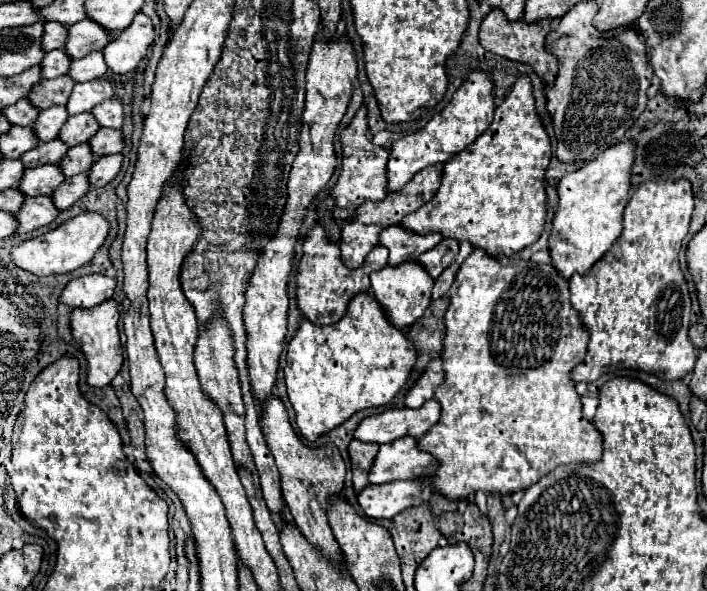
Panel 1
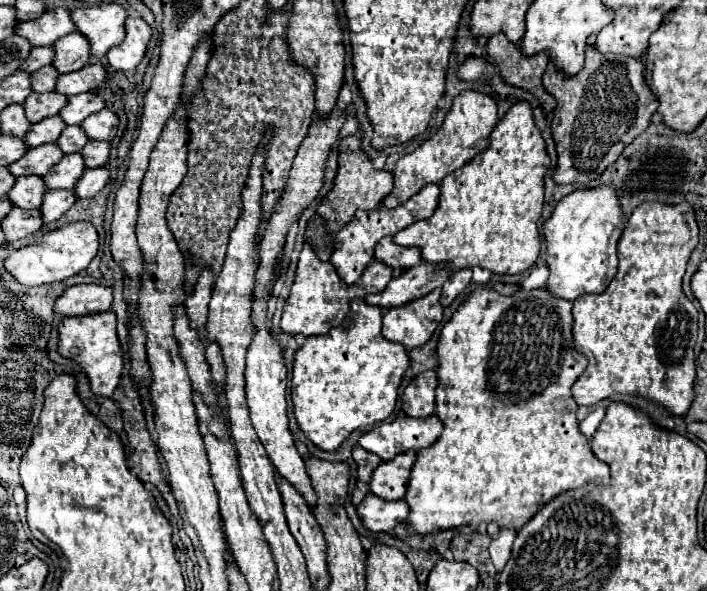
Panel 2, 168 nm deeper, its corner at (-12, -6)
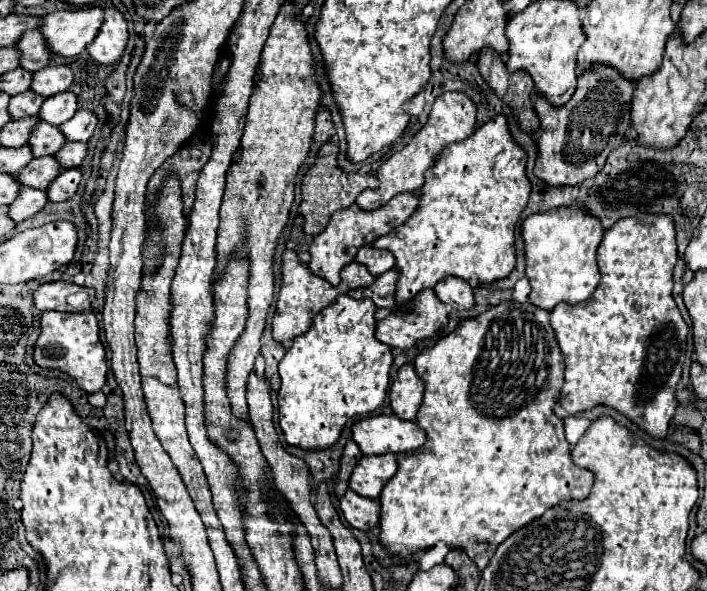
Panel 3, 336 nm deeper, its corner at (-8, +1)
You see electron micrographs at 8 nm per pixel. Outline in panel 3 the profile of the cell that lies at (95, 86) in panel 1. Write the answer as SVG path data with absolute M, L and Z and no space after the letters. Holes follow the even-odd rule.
M62 91L48 97L40 109L40 117L52 125L62 125L64 121L72 119L78 111L78 97L72 91Z

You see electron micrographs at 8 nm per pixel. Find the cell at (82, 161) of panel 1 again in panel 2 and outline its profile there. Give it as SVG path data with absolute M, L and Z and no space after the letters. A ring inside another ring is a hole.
M68 154L60 160L60 164L56 164L56 168L50 168L42 180L50 190L62 190L62 188L72 188L76 184L76 180L82 176L84 172L84 160L82 156L76 154Z

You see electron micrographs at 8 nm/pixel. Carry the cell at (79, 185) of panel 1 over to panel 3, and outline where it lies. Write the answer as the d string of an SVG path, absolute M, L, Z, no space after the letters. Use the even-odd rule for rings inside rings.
M22 187L20 189L20 197L10 205L10 213L12 213L12 219L16 223L24 221L24 219L30 219L34 217L36 213L40 213L48 203L48 193L46 191L40 191L40 189L28 189L28 187Z

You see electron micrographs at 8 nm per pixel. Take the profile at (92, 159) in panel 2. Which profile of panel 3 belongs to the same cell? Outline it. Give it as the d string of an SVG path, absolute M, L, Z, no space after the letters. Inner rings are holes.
M70 141L68 145L64 145L64 149L60 149L60 153L56 153L54 157L62 163L64 169L72 169L72 167L80 167L84 157L88 153L88 145L80 143L80 141Z

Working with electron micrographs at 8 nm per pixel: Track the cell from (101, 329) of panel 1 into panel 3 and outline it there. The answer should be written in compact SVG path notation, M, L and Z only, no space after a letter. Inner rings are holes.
M44 311L42 313L42 333L34 347L34 361L44 369L66 371L78 381L80 389L86 393L100 391L106 385L106 349L98 337L98 319L94 311L88 313L63 313Z

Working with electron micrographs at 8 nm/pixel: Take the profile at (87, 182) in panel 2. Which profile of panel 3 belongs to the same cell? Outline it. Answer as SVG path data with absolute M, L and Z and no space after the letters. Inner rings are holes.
M80 169L62 171L62 175L56 177L56 181L52 181L52 185L48 187L48 199L50 201L70 199L76 193L80 181L82 181L82 171Z

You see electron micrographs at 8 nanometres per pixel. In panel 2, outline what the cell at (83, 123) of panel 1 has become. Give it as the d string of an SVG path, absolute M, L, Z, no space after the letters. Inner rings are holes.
M66 126L60 134L60 138L56 140L58 148L64 152L64 154L72 154L72 152L80 152L80 148L88 142L84 130L80 126Z

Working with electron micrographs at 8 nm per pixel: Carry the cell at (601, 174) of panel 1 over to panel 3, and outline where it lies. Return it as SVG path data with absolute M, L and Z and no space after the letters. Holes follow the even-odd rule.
M584 203L530 215L522 225L522 237L526 243L526 277L532 287L528 299L534 305L554 309L560 301L582 303L592 297L600 283L596 253L604 239L604 227Z

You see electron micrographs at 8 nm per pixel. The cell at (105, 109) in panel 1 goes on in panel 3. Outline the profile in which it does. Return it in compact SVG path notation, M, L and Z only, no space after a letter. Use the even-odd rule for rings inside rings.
M78 109L76 115L60 127L60 131L68 137L68 141L88 141L92 137L96 125L98 125L96 113L92 113L88 109Z

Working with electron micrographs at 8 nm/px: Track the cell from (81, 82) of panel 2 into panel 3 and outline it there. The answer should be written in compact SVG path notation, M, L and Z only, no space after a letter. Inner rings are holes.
M50 65L48 69L40 69L34 73L32 91L42 97L52 97L56 93L66 91L74 81L74 73L68 65Z

